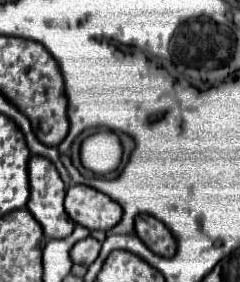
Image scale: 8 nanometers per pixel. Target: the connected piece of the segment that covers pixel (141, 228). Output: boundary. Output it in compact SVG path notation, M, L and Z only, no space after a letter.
M138 215L136 217L136 235L142 243L160 257L174 257L176 255L176 239L168 231L164 223L160 223L152 215Z

